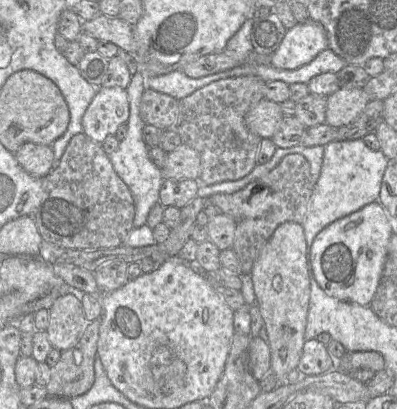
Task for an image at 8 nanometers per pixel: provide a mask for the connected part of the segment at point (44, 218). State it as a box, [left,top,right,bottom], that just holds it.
[24,132,135,250]

